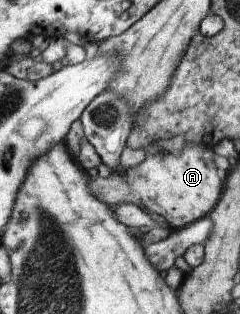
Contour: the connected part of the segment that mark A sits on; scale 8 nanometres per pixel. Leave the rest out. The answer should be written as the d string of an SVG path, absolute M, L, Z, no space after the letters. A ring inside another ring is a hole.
M186 143L180 157L160 151L133 169L123 170L108 178L97 178L90 183L90 191L104 204L134 203L147 207L170 223L171 229L180 230L200 220L216 206L223 190L224 176L217 171L212 148Z

